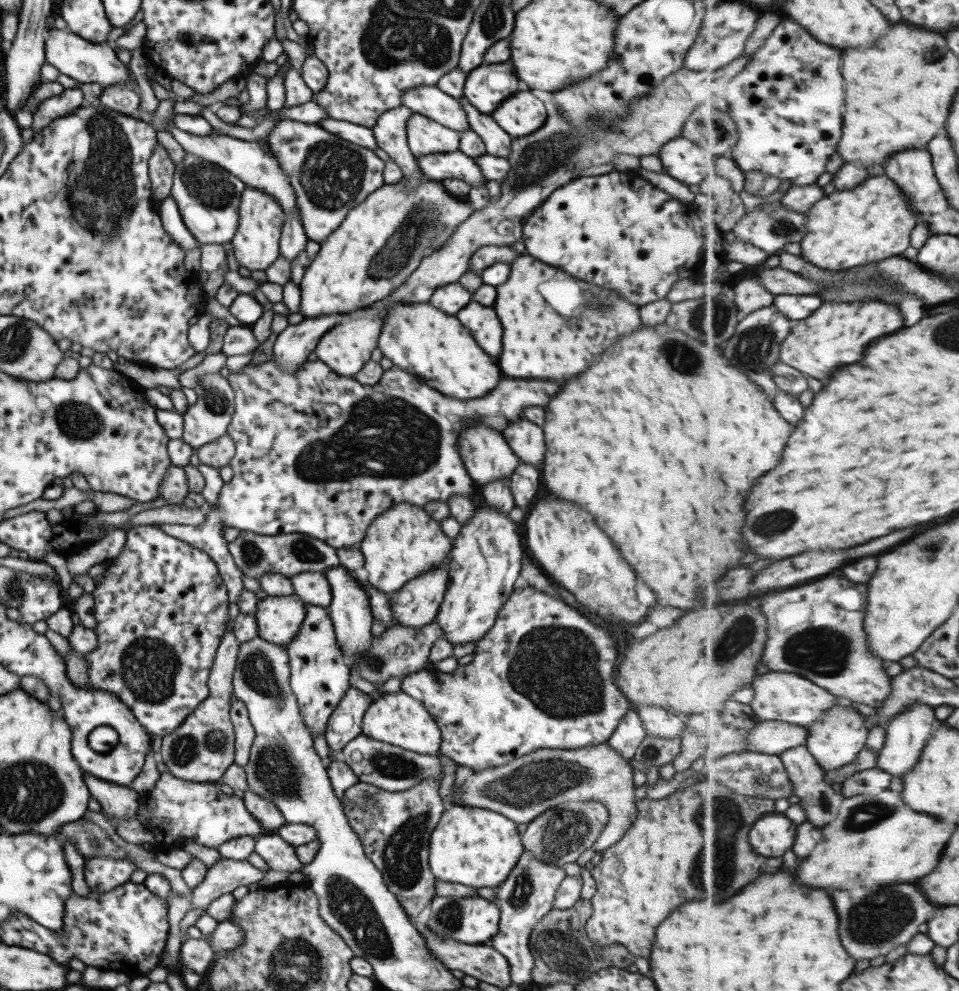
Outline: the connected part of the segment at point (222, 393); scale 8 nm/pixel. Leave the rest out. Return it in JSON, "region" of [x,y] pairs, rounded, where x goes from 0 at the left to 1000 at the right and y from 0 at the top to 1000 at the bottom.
{"region":[[[230,373],[223,377],[211,377],[206,390],[202,392],[205,398],[203,408],[198,409],[191,417],[191,439],[190,444],[197,448],[200,453],[206,453],[215,447],[237,438],[238,429],[242,426],[245,415],[245,396]]]}

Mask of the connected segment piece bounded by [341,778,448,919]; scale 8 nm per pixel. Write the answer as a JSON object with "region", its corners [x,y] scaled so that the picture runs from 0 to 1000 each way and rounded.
{"region":[[[444,785],[440,788],[439,791],[432,793],[429,797],[419,799],[397,797],[382,789],[374,789],[374,791],[361,797],[356,806],[362,828],[376,848],[382,864],[398,881],[403,894],[413,903],[422,921],[430,924],[430,927],[436,924],[444,916],[444,912],[450,909],[455,903],[454,892],[456,888],[447,874],[448,841],[455,836],[461,825],[461,820],[467,815],[463,813],[457,801],[459,785],[457,787]]]}

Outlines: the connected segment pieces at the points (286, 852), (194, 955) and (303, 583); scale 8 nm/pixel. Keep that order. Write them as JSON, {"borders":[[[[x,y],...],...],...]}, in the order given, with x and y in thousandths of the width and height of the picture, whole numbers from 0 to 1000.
{"borders":[[[[288,841],[270,843],[266,850],[266,860],[279,872],[281,876],[289,879],[313,878],[315,870],[311,868],[308,854],[294,848]]],[[[196,946],[188,956],[187,968],[196,979],[202,979],[204,983],[213,983],[220,979],[226,965],[215,948]]],[[[315,577],[302,583],[306,594],[319,610],[343,614],[346,605],[346,593],[339,579],[334,577]]]]}

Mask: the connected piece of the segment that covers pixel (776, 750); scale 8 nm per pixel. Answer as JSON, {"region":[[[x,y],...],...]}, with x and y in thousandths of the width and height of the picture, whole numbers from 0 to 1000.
{"region":[[[799,727],[782,738],[780,758],[814,762],[825,755],[842,752],[843,748],[843,734]]]}

